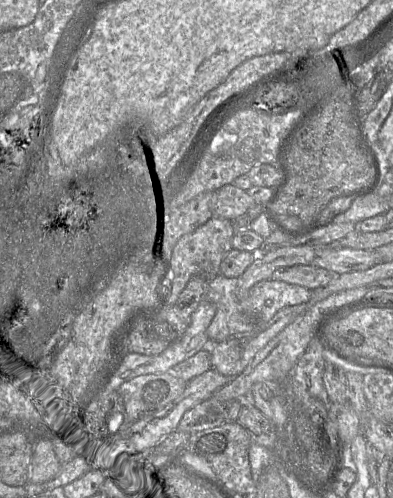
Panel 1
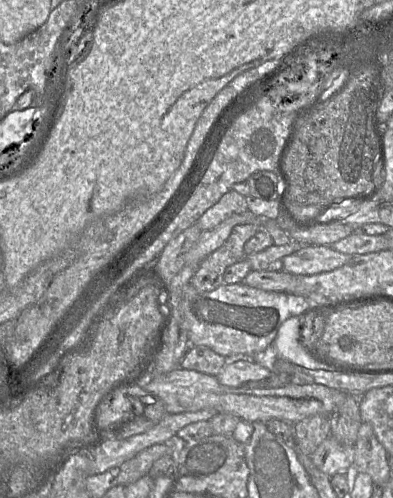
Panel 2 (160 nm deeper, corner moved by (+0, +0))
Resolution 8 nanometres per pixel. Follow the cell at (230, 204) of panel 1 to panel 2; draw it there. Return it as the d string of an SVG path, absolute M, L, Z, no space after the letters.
M230 190L202 214L196 225L202 231L211 230L233 214L244 213L247 210L245 197L234 190Z

